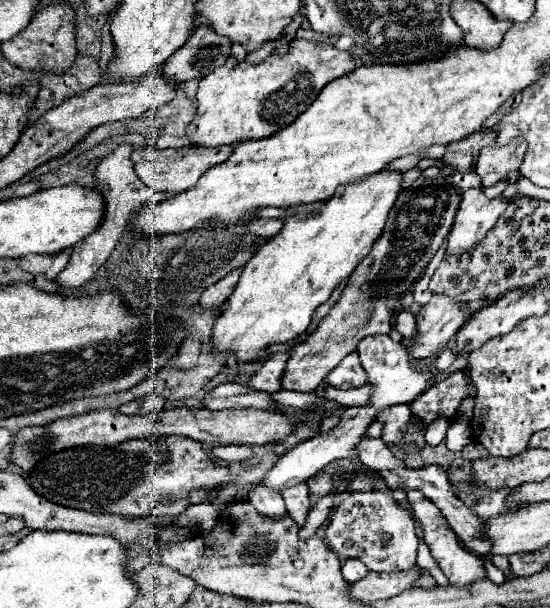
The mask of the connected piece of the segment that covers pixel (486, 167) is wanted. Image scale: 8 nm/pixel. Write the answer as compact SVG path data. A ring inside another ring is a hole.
M516 137L506 145L490 143L482 147L476 161L476 173L482 177L482 187L492 187L502 179L508 179L510 183L518 181L518 167L524 159L526 147L528 143L522 137Z

